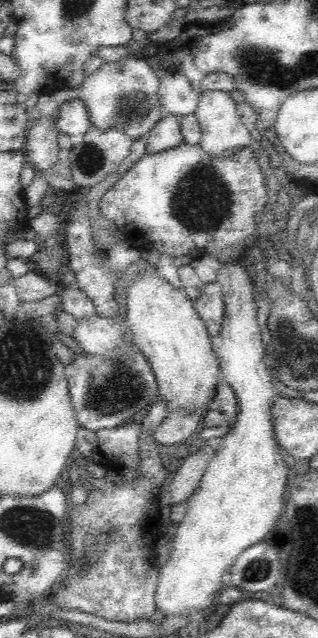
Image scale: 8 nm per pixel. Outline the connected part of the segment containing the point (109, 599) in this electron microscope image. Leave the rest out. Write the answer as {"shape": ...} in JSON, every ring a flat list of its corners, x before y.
{"shape":[[159,398,147,411,148,415,140,422,142,425,140,441,138,441,140,467,133,472,136,477,124,479,120,483,103,481,100,484,92,484,86,503,68,507,67,515,72,525,70,541,68,541,70,561,68,561,68,571,64,573,47,597,53,607,79,609,104,619,126,622,148,619,156,613,155,593,157,580,162,571,162,567,156,563,157,542,164,532,157,496,168,471,160,461,160,445,155,441,154,435,158,425,166,419,169,412,166,404]]}

